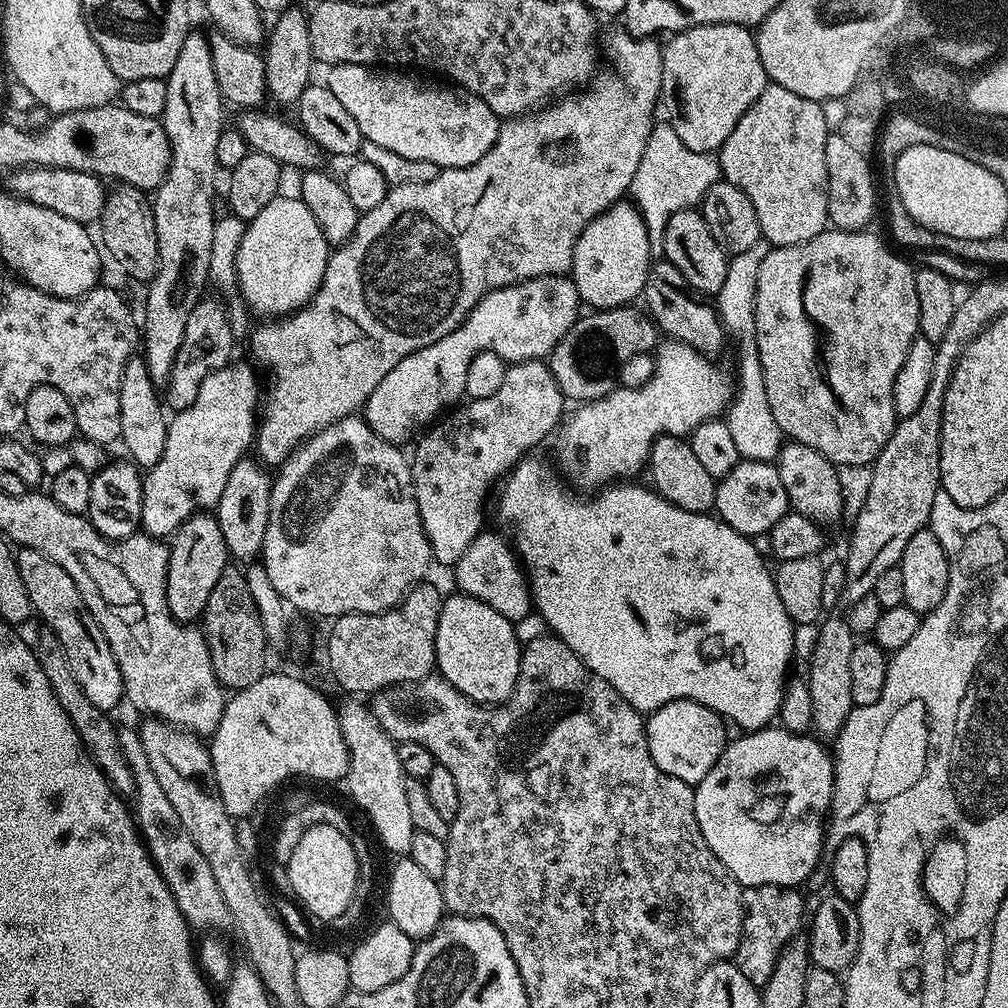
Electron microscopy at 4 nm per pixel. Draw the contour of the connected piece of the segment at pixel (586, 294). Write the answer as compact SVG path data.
M632 202L612 204L603 215L591 221L576 243L570 279L581 301L589 309L622 308L639 301L644 295L646 278L654 263L654 249L648 237L648 227L640 209Z

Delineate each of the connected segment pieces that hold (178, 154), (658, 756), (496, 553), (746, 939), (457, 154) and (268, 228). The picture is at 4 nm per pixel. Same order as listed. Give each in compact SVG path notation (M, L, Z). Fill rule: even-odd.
M189 31L186 42L182 42L182 50L178 52L178 62L174 62L166 79L168 86L162 123L168 135L170 159L166 178L155 189L150 200L157 231L158 262L156 276L146 288L148 297L144 300L144 320L142 316L142 355L150 370L150 378L157 386L167 385L174 358L186 334L186 318L190 318L190 310L194 310L194 306L205 295L203 284L209 283L210 246L214 246L214 230L218 219L215 204L216 172L218 173L216 155L218 138L226 127L226 101L218 90L218 78L214 76L214 58L205 33Z
M693 700L668 702L647 717L646 727L650 758L654 758L658 770L693 786L710 774L714 762L724 752L724 745L729 743L724 717Z
M489 530L481 531L479 536L470 542L466 554L456 561L456 584L463 595L478 598L478 602L486 602L498 614L507 620L518 621L526 618L533 611L532 593L528 586L528 577L523 563L513 545L507 539L495 536ZM508 543L508 544L507 544Z
M777 884L754 886L741 891L744 917L734 963L756 988L763 989L764 984L770 982L770 974L774 974L774 966L781 950L797 939L799 932L796 931L800 927L805 927L806 912L804 916L804 900L800 897L800 891L799 887L787 888Z
M333 64L327 72L328 88L358 122L365 141L404 160L437 164L440 170L465 168L486 155L500 134L501 117L459 86L431 84L404 70L380 70L375 76L366 64Z
M295 195L292 196L276 196L263 208L262 214L247 221L244 237L238 246L235 283L240 284L240 292L249 310L264 316L260 318L283 318L298 311L312 299L326 274L330 255L328 240L322 234L318 218L310 214L310 206L306 206Z

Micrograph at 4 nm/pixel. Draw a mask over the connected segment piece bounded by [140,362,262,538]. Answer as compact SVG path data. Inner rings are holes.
M229 362L225 368L206 374L202 386L198 388L198 398L194 398L190 406L179 409L173 415L176 417L168 420L166 450L162 450L162 458L158 458L156 465L147 469L143 477L140 528L147 535L171 538L190 517L215 509L216 503L222 498L222 492L226 490L230 470L234 470L236 463L245 459L247 452L244 451L253 447L258 427L258 409L262 404L262 380L256 377L257 369L251 363L236 363Z

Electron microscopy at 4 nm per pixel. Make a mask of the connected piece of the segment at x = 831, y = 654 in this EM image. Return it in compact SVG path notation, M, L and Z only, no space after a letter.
M843 615L836 616L833 620L826 620L819 625L816 634L816 649L807 661L809 664L806 681L813 707L812 727L815 735L832 742L842 730L846 718L854 707L850 698L850 654L856 649L857 641Z

